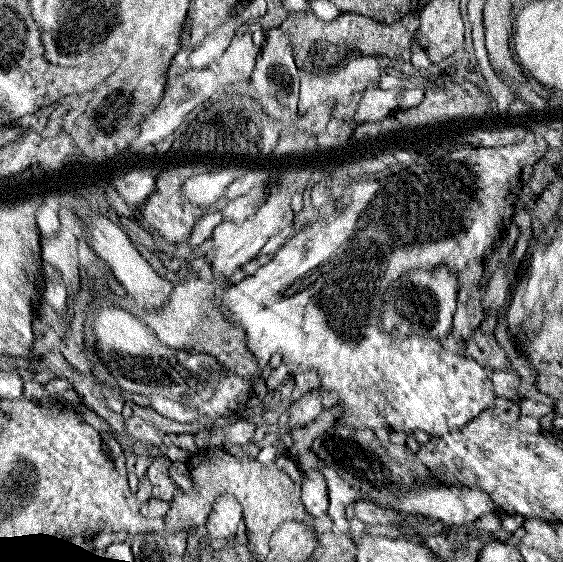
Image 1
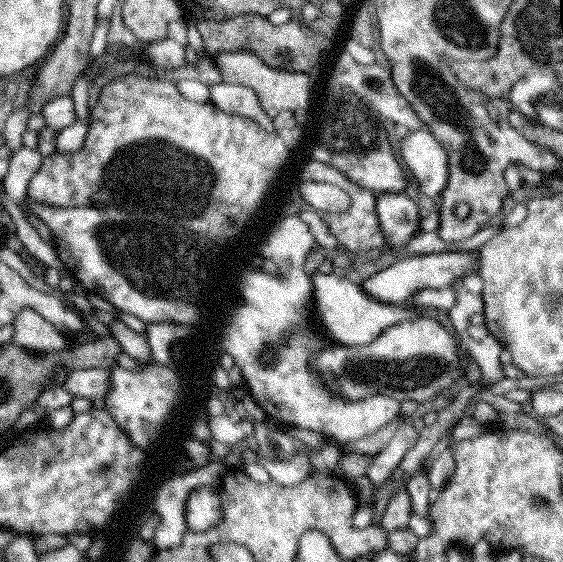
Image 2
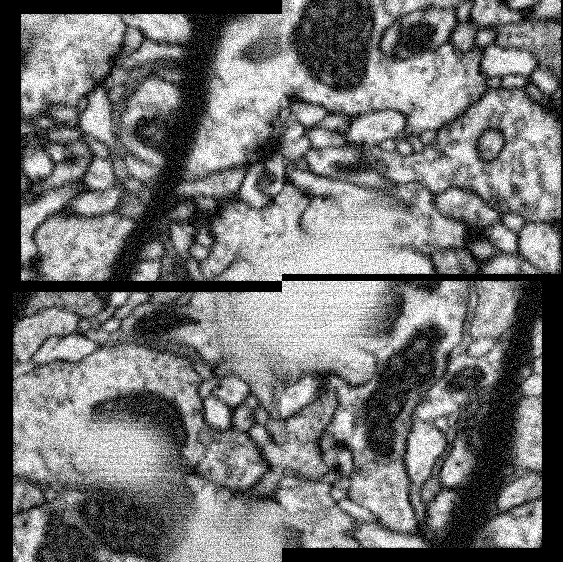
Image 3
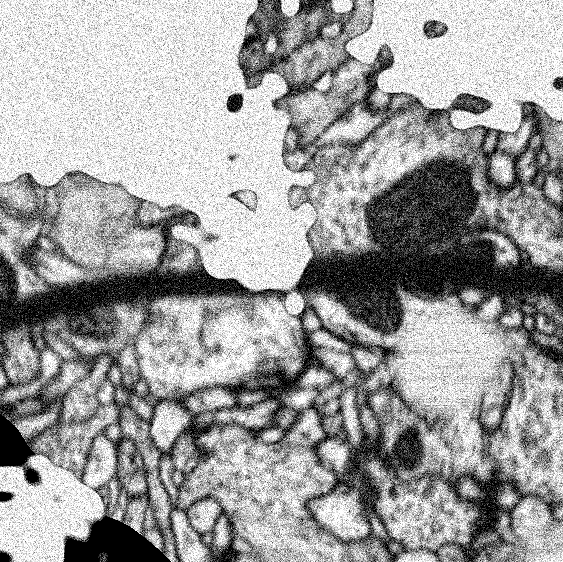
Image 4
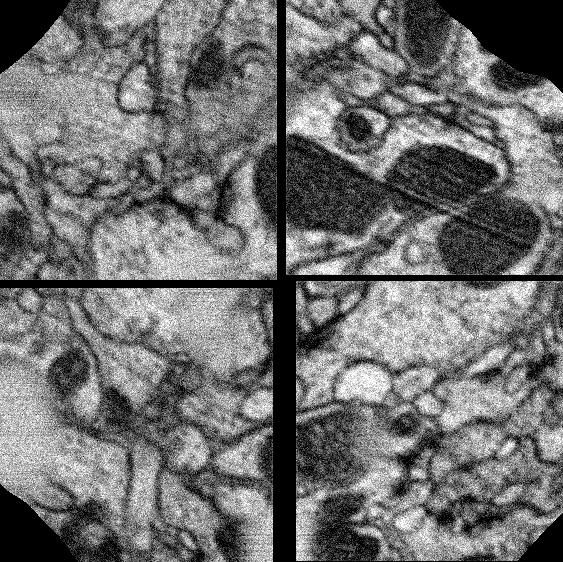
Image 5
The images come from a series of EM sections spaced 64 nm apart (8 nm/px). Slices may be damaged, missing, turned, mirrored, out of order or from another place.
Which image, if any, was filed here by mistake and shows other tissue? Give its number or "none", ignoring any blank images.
none

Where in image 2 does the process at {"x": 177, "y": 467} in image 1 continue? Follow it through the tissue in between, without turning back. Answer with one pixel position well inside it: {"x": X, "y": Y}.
{"x": 362, "y": 517}

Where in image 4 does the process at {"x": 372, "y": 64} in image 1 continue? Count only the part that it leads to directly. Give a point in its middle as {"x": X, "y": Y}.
{"x": 315, "y": 110}

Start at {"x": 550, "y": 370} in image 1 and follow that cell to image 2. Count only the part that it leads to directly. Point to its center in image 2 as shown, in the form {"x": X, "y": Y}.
{"x": 35, "y": 334}

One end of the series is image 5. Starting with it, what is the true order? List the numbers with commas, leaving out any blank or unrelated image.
5, 4, 3, 2, 1

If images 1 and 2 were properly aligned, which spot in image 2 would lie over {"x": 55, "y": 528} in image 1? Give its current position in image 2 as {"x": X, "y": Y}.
{"x": 503, "y": 543}

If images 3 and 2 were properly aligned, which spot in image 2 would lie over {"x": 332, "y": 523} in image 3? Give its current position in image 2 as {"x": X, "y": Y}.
{"x": 523, "y": 240}

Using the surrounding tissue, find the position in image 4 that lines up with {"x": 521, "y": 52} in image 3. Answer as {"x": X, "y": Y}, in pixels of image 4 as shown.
{"x": 518, "y": 300}

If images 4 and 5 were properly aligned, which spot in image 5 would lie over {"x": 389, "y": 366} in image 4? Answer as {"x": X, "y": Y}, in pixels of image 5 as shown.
{"x": 231, "y": 135}

